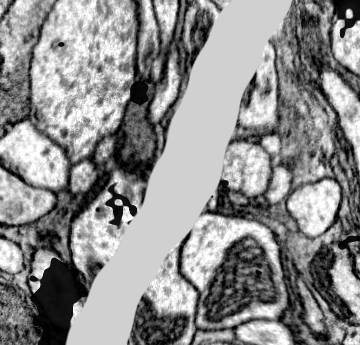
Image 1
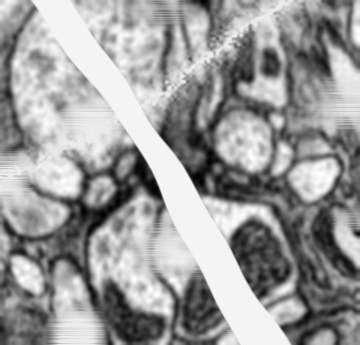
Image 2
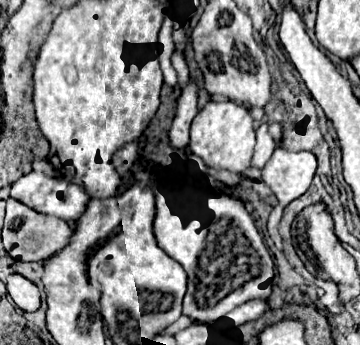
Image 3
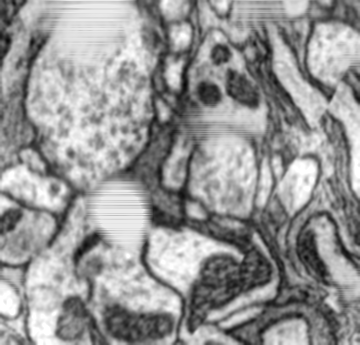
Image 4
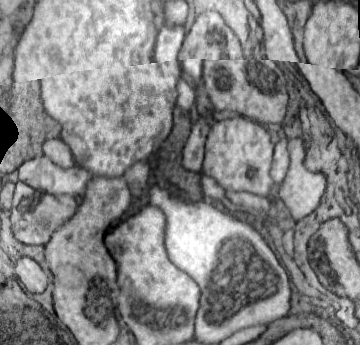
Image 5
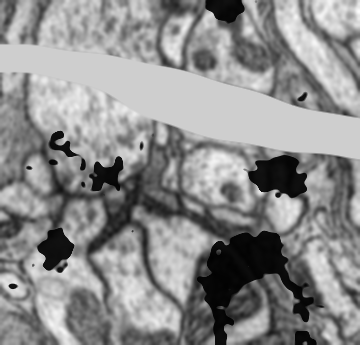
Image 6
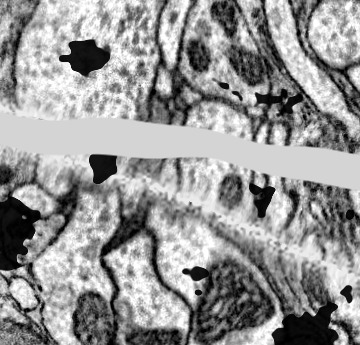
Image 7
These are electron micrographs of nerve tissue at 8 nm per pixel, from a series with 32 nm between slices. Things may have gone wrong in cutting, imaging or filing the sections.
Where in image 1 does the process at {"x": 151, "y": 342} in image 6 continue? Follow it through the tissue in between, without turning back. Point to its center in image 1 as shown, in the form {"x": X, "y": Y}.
{"x": 165, "y": 319}

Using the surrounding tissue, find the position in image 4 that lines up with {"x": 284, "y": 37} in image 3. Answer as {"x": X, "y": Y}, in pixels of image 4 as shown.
{"x": 277, "y": 70}

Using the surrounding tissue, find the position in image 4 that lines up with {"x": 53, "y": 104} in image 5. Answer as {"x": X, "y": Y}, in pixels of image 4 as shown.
{"x": 31, "y": 110}

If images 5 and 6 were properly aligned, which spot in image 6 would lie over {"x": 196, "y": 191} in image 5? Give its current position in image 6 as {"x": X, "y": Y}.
{"x": 175, "y": 205}

